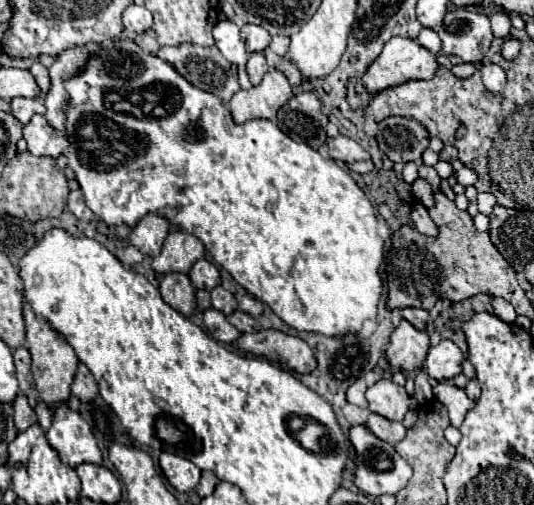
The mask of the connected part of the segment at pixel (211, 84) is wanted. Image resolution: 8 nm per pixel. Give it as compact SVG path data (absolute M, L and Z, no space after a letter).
M198 44L164 46L156 54L158 54L158 58L170 62L170 66L174 66L178 70L178 74L182 74L192 86L198 86L200 90L206 90L206 92L218 96L224 104L228 104L232 94L236 94L240 90L236 68L220 54L220 50L216 46L198 46Z

